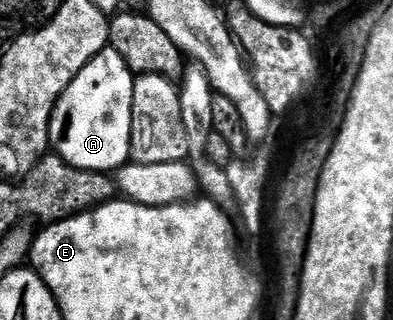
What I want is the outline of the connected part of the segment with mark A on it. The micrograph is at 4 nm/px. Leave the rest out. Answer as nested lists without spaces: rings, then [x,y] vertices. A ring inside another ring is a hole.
[[[111,47],[104,49],[66,87],[52,112],[51,140],[55,152],[76,169],[111,174],[131,158],[131,105],[137,78]]]

